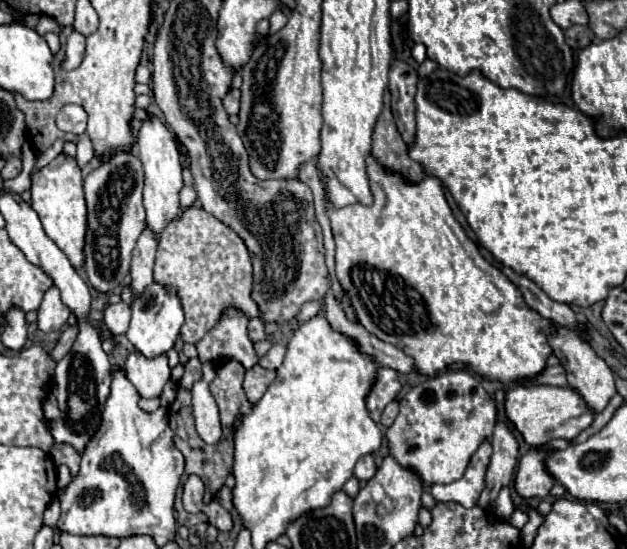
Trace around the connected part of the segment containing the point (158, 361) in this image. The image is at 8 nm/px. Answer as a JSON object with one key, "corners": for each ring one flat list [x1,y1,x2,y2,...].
{"corners":[[132,351,126,359,124,371,142,397,158,397,170,381,168,357,164,353,148,359,142,353]]}

